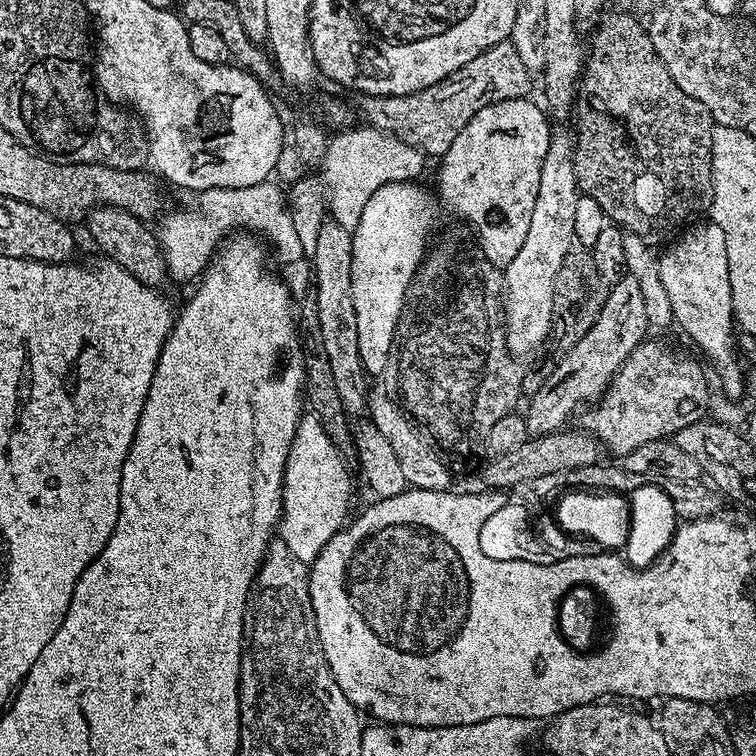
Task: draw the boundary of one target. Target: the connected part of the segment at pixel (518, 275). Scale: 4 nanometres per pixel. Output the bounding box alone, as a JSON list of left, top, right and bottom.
[503,131,581,358]

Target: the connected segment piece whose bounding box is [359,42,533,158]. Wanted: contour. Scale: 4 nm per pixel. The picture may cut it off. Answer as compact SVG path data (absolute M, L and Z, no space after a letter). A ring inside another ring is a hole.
M511 42L495 44L478 54L478 58L470 58L470 62L454 70L454 74L442 78L442 82L426 86L426 90L401 96L361 95L360 112L364 115L365 125L397 136L402 142L423 152L425 157L439 158L450 150L450 142L466 130L466 122L470 122L478 110L486 110L486 106L494 102L527 97L531 93L528 91L532 88L532 76Z

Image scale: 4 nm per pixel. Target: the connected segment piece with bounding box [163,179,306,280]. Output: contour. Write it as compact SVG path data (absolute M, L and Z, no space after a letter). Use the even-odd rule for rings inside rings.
M266 179L254 186L241 188L205 188L199 193L200 212L165 215L163 219L168 224L168 246L163 250L167 275L176 280L199 277L206 267L206 261L217 251L222 237L233 230L247 230L263 238L269 245L272 243L281 265L304 258L306 253L302 250L302 241L298 239L298 229L294 226L292 208L286 199L285 189L283 192L272 183L271 179Z

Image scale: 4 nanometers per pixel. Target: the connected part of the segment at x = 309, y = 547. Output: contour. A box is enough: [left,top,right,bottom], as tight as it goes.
[278,412,352,565]

